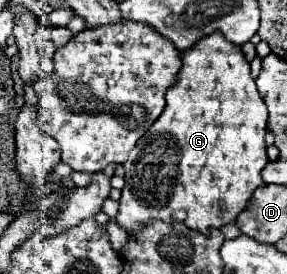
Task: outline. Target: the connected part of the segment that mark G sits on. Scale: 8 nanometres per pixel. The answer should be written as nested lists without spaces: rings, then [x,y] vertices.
[[[213,33],[211,37],[203,37],[201,41],[197,41],[191,49],[183,51],[181,53],[181,61],[183,61],[183,67],[181,67],[181,73],[179,73],[179,81],[167,89],[167,107],[165,111],[161,113],[161,117],[151,125],[151,129],[137,141],[135,149],[131,149],[127,161],[123,163],[125,167],[125,187],[123,187],[123,195],[119,199],[121,207],[119,207],[119,213],[117,213],[117,223],[121,225],[121,229],[125,231],[133,231],[133,229],[141,229],[143,223],[147,221],[155,221],[155,219],[161,219],[161,221],[167,221],[167,223],[183,223],[187,225],[189,229],[193,231],[199,231],[199,233],[209,233],[209,229],[221,229],[223,225],[227,223],[235,223],[237,221],[237,215],[247,207],[247,203],[251,201],[253,197],[253,191],[257,187],[263,187],[265,181],[261,177],[261,171],[265,169],[265,165],[269,163],[269,157],[267,157],[267,145],[265,145],[265,135],[267,135],[267,105],[263,103],[259,91],[257,91],[257,85],[251,77],[251,69],[249,69],[249,63],[245,61],[245,55],[241,51],[241,47],[229,43],[221,33]]]

